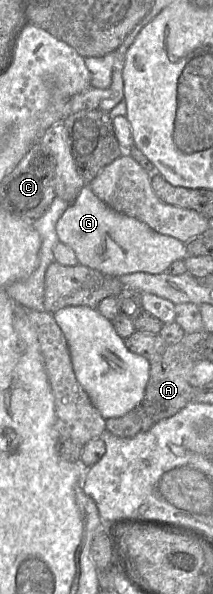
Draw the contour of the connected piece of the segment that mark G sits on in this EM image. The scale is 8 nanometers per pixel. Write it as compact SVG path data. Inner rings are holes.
M88 186L66 209L56 224L59 241L71 248L82 266L120 277L137 272L165 273L171 263L188 257L186 244L152 230L145 223L118 213L101 201Z

